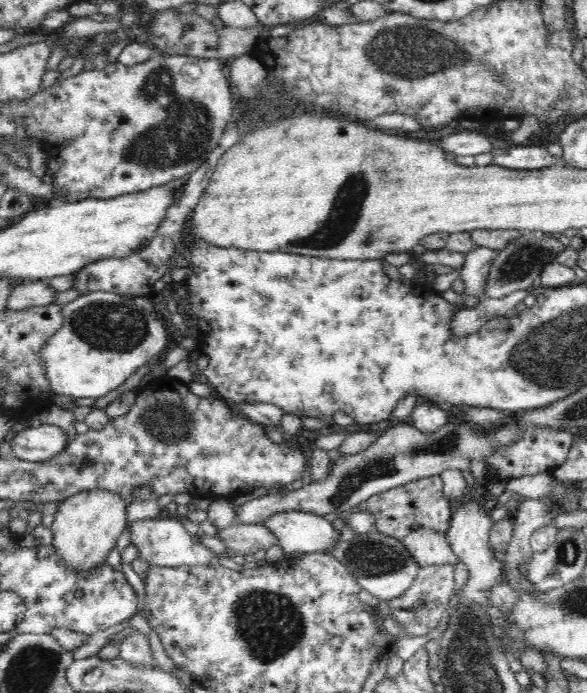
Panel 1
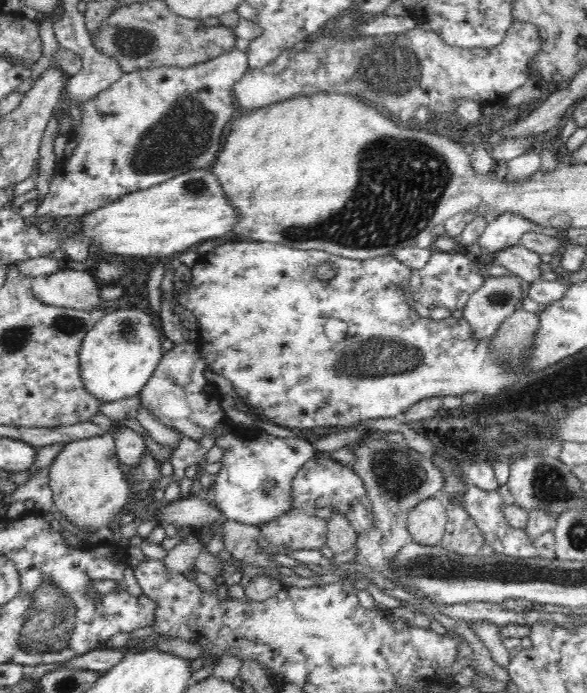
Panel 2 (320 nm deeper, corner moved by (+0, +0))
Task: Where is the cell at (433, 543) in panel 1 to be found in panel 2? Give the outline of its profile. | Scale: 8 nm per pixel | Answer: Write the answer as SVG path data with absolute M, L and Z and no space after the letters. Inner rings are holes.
M437 496L419 502L407 517L408 531L414 543L424 546L441 544L449 520L446 509Z

